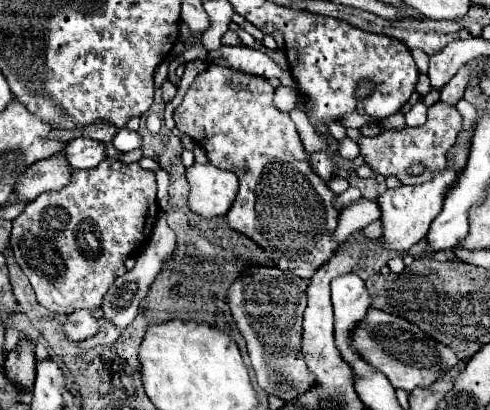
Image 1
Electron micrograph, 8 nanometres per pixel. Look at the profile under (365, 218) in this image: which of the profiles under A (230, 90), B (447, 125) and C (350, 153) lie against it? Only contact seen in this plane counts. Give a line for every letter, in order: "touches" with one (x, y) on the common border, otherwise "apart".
A: touches (335, 229)
B: apart
C: apart

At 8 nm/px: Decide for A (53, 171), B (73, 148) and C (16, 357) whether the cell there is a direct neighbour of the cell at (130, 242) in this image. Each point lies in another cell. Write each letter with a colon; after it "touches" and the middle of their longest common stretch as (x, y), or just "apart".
A: touches (52, 190)
B: touches (92, 166)
C: apart

